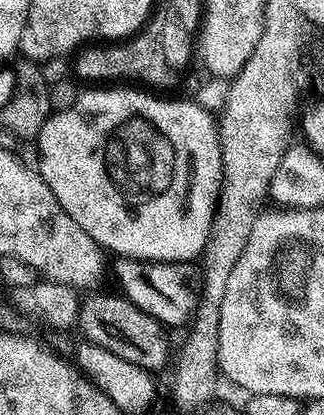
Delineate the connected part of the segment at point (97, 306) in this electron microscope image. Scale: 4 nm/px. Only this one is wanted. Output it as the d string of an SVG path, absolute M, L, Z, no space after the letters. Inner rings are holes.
M119 292L113 294L92 294L85 297L80 305L78 330L89 342L97 342L106 352L114 352L122 360L130 360L130 364L138 364L138 368L149 372L157 372L164 365L169 365L168 334L169 331L154 316L142 312L134 303Z

